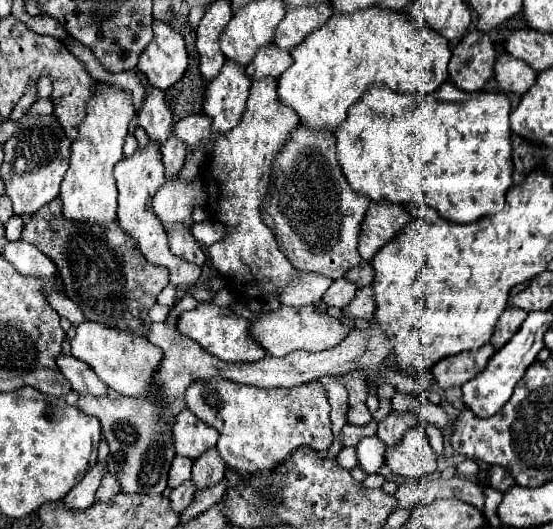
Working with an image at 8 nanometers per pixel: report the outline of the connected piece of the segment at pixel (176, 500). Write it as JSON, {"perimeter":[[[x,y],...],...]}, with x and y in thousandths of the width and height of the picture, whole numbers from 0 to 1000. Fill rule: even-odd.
{"perimeter":[[[338,909],[324,921],[316,921],[306,936],[306,947],[309,947],[309,962],[316,970],[327,970],[345,947],[349,947],[349,932],[353,932],[353,921],[349,921],[349,909]]]}

